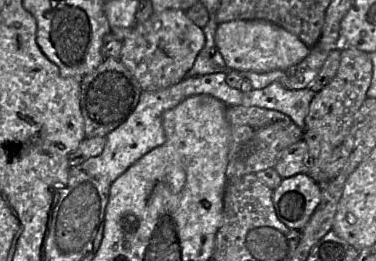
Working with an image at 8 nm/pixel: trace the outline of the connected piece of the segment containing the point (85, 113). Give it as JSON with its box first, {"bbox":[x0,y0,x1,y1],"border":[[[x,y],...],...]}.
{"bbox":[80,58,142,138],"border":[[[104,58],[103,62],[80,81],[80,109],[86,138],[106,137],[118,128],[135,110],[142,89],[130,71],[115,58]]]}

